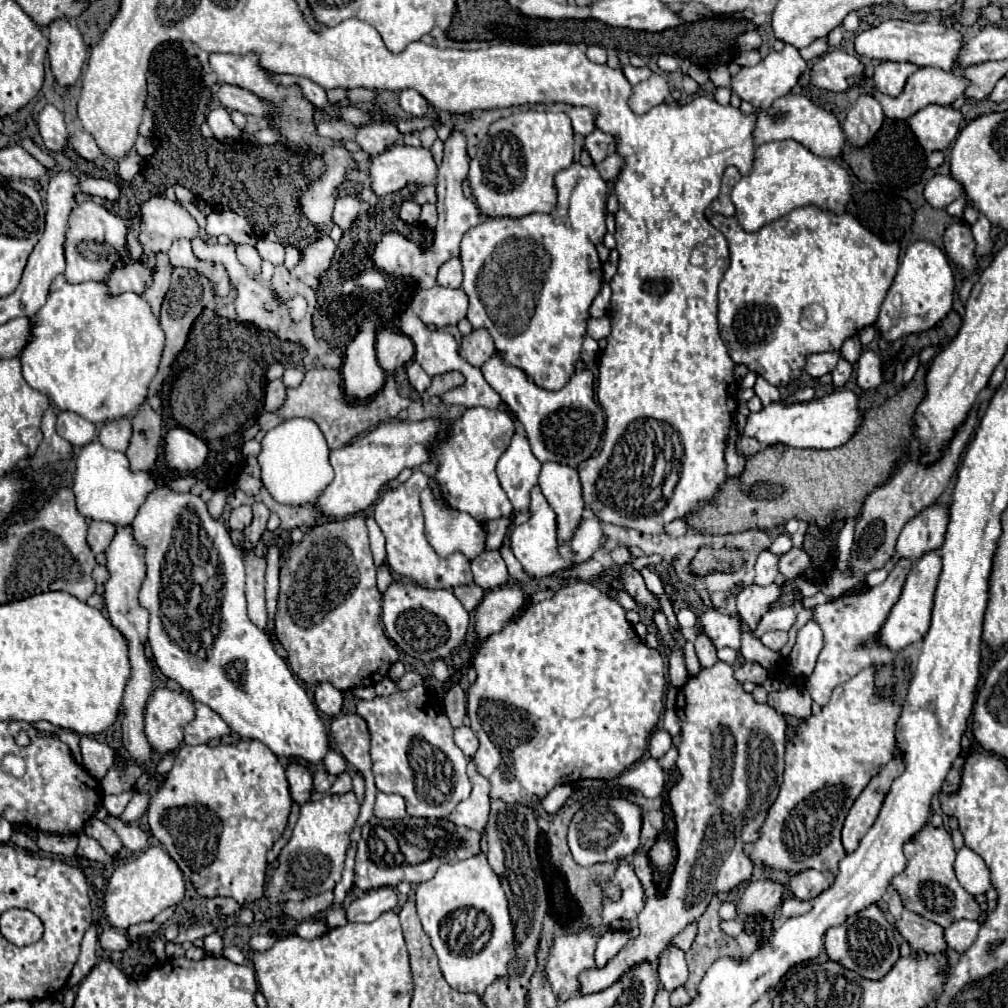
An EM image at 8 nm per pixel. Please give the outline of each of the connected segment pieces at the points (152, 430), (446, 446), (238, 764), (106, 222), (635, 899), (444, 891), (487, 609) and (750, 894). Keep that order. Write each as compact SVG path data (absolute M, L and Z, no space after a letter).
M143 404L141 410L131 418L133 422L133 438L127 448L127 456L133 470L149 470L159 454L161 446L161 428L159 416Z
M483 406L469 408L459 420L449 424L449 438L431 446L433 458L439 464L439 472L435 476L441 486L443 500L461 512L471 514L477 522L485 524L487 520L505 518L513 512L513 506L503 492L495 464L509 446L511 436L515 434L513 420L501 410L489 410Z
M241 740L237 746L181 746L173 762L171 772L163 786L151 796L147 806L147 818L151 834L167 848L169 856L179 864L181 872L193 882L195 890L203 898L229 896L241 904L238 917L241 924L254 922L249 904L263 898L267 852L281 838L287 816L291 812L293 798L285 778L285 768L279 758L257 740Z
M85 200L77 204L65 228L65 278L69 284L81 284L89 280L103 280L105 274L125 260L125 220L109 214L101 204Z
M621 860L621 864L617 866L613 880L617 880L623 894L621 894L621 900L617 902L605 900L603 924L609 930L629 932L631 928L637 928L637 916L643 910L643 886L633 866L627 864L625 860Z
M477 854L473 860L461 860L457 864L441 864L433 880L421 882L415 888L415 906L423 930L439 956L441 972L451 988L459 992L477 992L481 996L497 976L505 976L513 956L513 924L509 920L505 892L501 892L497 874L489 868L485 854Z
M501 586L489 590L475 610L475 632L479 638L487 638L499 632L513 614L523 606L523 590L519 586Z
M755 880L751 882L745 892L743 898L739 902L739 918L745 916L759 916L763 914L768 919L773 919L773 913L777 906L781 906L781 898L783 898L783 886L773 882L773 880Z

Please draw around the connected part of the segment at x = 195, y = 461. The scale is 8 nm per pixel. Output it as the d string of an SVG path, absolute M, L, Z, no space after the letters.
M173 428L165 436L165 460L175 470L197 470L205 464L207 452L207 444L185 428Z

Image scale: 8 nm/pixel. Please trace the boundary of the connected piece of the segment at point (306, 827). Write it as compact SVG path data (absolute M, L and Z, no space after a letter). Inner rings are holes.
M353 792L323 796L317 802L301 806L299 820L287 846L279 854L279 866L267 884L267 898L271 902L303 900L321 892L329 892L341 880L343 862L349 846L349 834L359 816L359 802Z

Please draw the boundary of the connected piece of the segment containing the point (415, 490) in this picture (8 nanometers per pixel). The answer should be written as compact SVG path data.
M415 468L413 476L405 484L401 484L395 490L387 490L375 502L375 522L379 524L383 536L387 538L387 564L395 574L405 576L427 588L455 588L471 584L471 562L465 560L465 556L461 556L459 552L449 556L449 560L441 560L441 556L433 552L425 538L423 514L419 506L419 494L425 488L425 484L429 484L429 476Z

